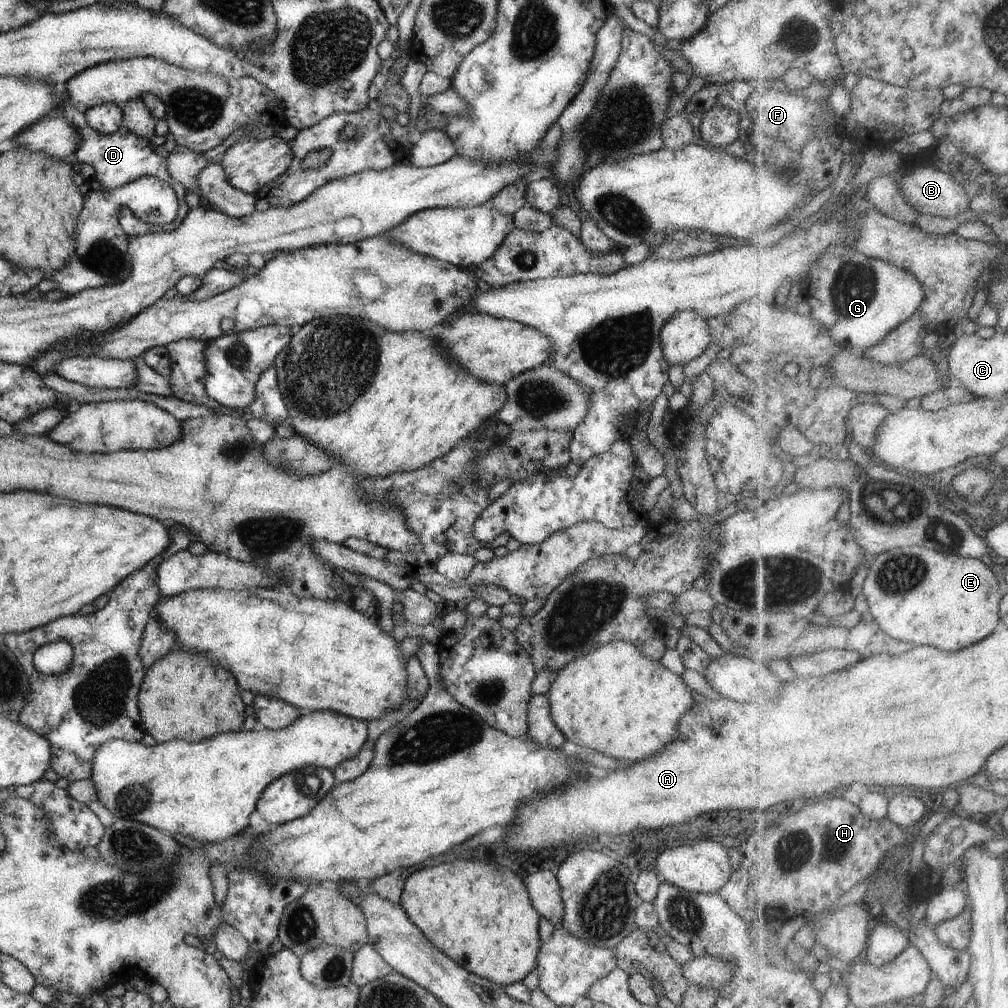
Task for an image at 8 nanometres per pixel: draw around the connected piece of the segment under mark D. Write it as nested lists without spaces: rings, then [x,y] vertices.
[[[58,95],[57,100],[59,101],[60,109],[56,114],[64,117],[65,121],[79,132],[80,142],[72,156],[76,156],[81,164],[87,164],[93,168],[93,178],[98,180],[103,188],[115,189],[141,176],[156,176],[158,180],[167,182],[175,190],[179,204],[177,217],[167,225],[149,225],[135,217],[130,210],[124,210],[124,208],[119,210],[119,223],[122,230],[128,235],[128,238],[136,238],[138,235],[144,235],[145,233],[163,233],[178,228],[190,210],[189,206],[185,203],[187,190],[170,176],[167,169],[167,160],[156,153],[155,147],[150,141],[139,137],[135,132],[122,126],[116,132],[107,135],[99,133],[88,126],[85,113],[78,111],[76,106],[64,95]]]

